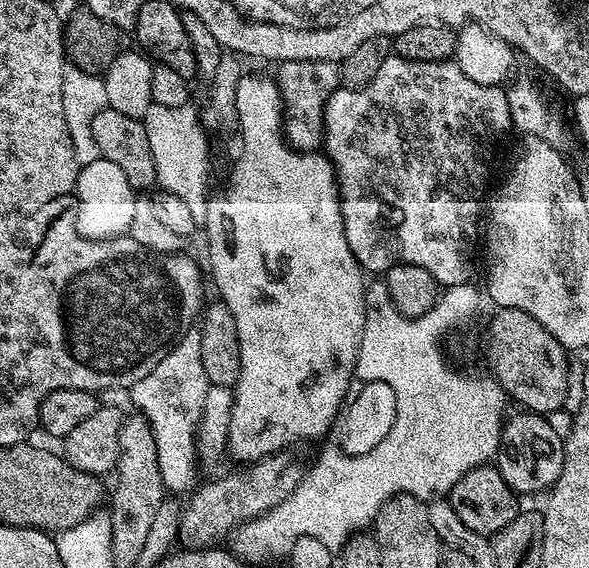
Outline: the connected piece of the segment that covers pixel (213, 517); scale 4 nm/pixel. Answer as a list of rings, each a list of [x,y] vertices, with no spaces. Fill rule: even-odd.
[[[280,453],[262,458],[261,461],[252,463],[246,469],[249,470],[246,474],[229,474],[226,478],[205,482],[201,487],[198,485],[188,495],[189,503],[183,506],[179,523],[180,545],[185,548],[212,547],[212,534],[224,535],[241,523],[250,522],[252,518],[258,518],[260,514],[278,506],[291,489],[291,482],[285,479],[289,474],[289,462],[285,457],[284,453]]]

